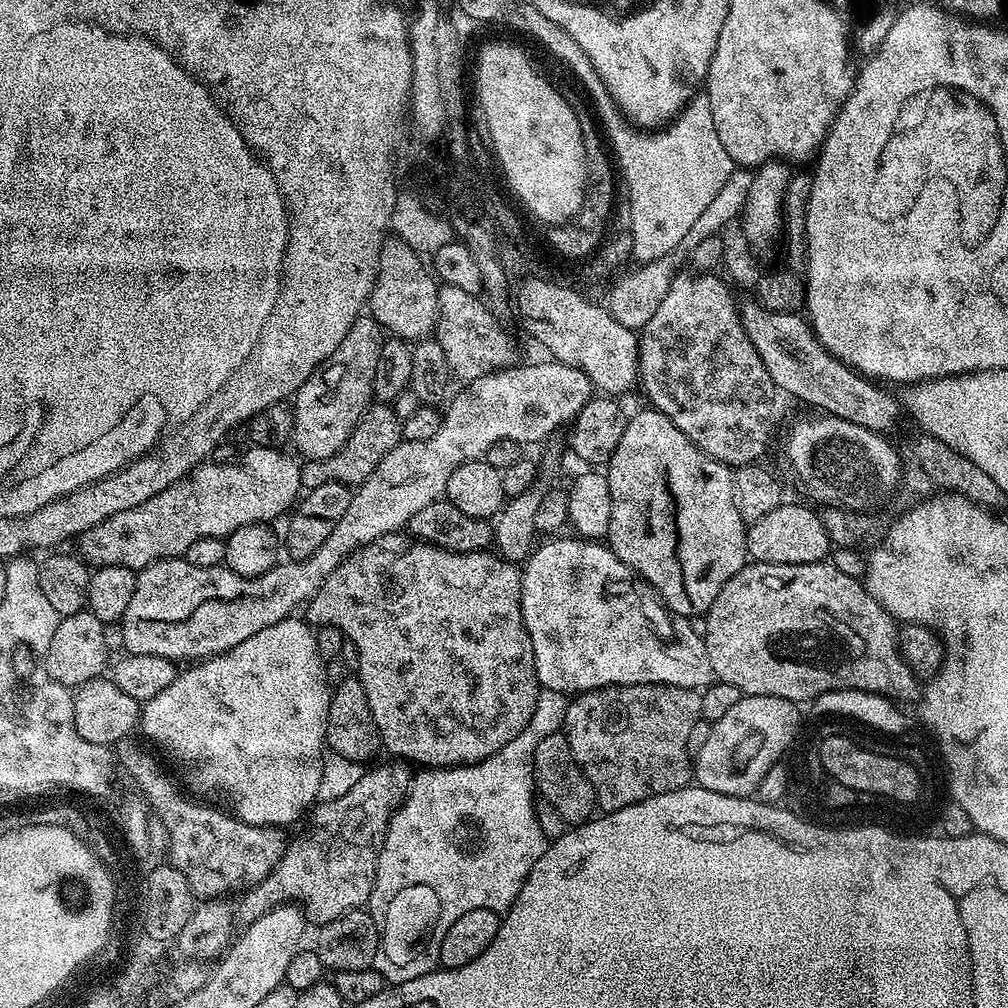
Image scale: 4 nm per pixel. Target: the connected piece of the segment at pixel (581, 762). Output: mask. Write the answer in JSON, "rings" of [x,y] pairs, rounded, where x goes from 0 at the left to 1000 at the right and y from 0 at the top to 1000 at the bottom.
{"rings":[[[607,679],[603,683],[590,683],[584,687],[568,689],[563,695],[558,725],[560,731],[565,736],[565,744],[567,745],[567,751],[571,754],[571,759],[579,765],[584,780],[589,784],[594,805],[602,808],[617,804],[621,800],[636,798],[641,792],[649,792],[653,788],[677,784],[688,777],[688,754],[683,745],[683,737],[685,736],[685,723],[688,720],[688,716],[692,716],[695,712],[694,687],[689,683],[674,683],[664,679]]]}

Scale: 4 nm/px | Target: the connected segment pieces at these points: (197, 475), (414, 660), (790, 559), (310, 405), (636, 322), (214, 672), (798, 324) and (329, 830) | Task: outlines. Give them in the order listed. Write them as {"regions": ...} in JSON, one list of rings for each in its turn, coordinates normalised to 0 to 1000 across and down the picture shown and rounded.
{"regions":[[[[250,442],[247,445],[243,452],[241,449],[226,460],[203,458],[177,478],[165,482],[165,486],[153,490],[153,494],[129,506],[121,506],[121,510],[113,510],[97,518],[97,522],[85,526],[77,534],[78,551],[91,562],[125,562],[138,565],[155,556],[182,553],[183,547],[196,534],[205,532],[225,534],[228,529],[242,520],[261,520],[270,518],[273,512],[281,513],[295,499],[300,488],[298,460],[290,457],[285,452],[285,447],[277,444]]],[[[400,527],[388,528],[355,547],[348,548],[340,558],[319,577],[319,581],[311,589],[304,600],[304,615],[307,620],[326,619],[341,628],[344,638],[353,642],[352,658],[357,659],[355,674],[362,686],[366,697],[367,708],[370,709],[374,722],[376,737],[380,745],[390,746],[390,751],[401,756],[408,756],[421,762],[450,762],[454,758],[470,758],[490,748],[502,736],[506,736],[526,716],[526,708],[532,699],[536,688],[536,678],[532,676],[530,665],[530,641],[526,637],[526,629],[520,620],[516,604],[516,569],[517,564],[509,557],[488,546],[479,548],[443,548],[430,540],[422,540]]],[[[776,498],[764,510],[741,521],[743,553],[751,560],[812,560],[822,555],[823,537],[811,505]]],[[[359,312],[343,327],[343,335],[335,347],[327,351],[304,375],[292,394],[289,439],[308,456],[327,454],[347,435],[351,423],[359,415],[365,402],[370,400],[371,363],[375,363],[375,347],[379,347],[382,330],[368,312]]],[[[728,167],[704,203],[696,208],[695,215],[681,228],[680,235],[673,240],[669,249],[663,253],[658,253],[656,257],[649,257],[644,261],[632,263],[631,267],[621,271],[610,280],[605,288],[603,299],[601,299],[601,305],[611,319],[615,319],[627,328],[639,325],[646,313],[649,312],[650,308],[653,308],[657,296],[661,294],[665,279],[677,265],[686,259],[687,252],[689,246],[693,245],[693,241],[706,232],[715,231],[720,222],[724,221],[730,214],[732,216],[735,213],[745,180],[746,171],[743,168]]],[[[287,613],[280,617],[272,617],[272,621],[264,621],[264,625],[256,625],[256,629],[244,633],[244,637],[236,637],[226,647],[219,651],[207,651],[197,657],[191,658],[180,666],[169,681],[148,694],[142,695],[139,703],[138,725],[143,725],[147,734],[152,734],[159,741],[158,749],[164,755],[168,754],[179,765],[178,773],[183,773],[182,781],[191,791],[202,796],[213,796],[219,803],[225,804],[229,809],[235,810],[245,817],[261,817],[263,819],[283,819],[290,817],[298,809],[305,807],[314,797],[315,776],[319,776],[319,756],[323,749],[322,730],[324,728],[324,702],[327,689],[327,678],[321,668],[323,657],[315,649],[313,626],[301,614]]],[[[745,300],[733,307],[734,318],[744,335],[748,339],[748,347],[752,347],[752,355],[756,355],[756,363],[760,363],[760,371],[764,371],[767,382],[774,385],[782,393],[795,397],[798,401],[807,401],[807,406],[822,413],[830,413],[839,419],[847,419],[847,423],[859,423],[859,427],[881,431],[881,428],[892,419],[895,414],[895,401],[880,389],[877,384],[866,376],[852,370],[848,365],[842,365],[831,355],[827,355],[813,341],[813,335],[806,329],[806,322],[797,313],[790,310],[769,310],[760,308],[753,300]]],[[[401,756],[389,757],[393,758],[366,761],[359,768],[359,772],[355,772],[355,777],[343,788],[339,788],[339,792],[322,794],[309,803],[310,814],[307,815],[306,822],[291,833],[289,830],[288,836],[283,840],[281,851],[274,856],[274,862],[259,877],[247,880],[241,886],[243,889],[238,901],[236,897],[237,912],[239,909],[242,915],[249,915],[273,897],[297,895],[304,899],[305,908],[313,909],[314,918],[320,919],[339,907],[360,902],[364,898],[373,870],[373,852],[377,846],[377,837],[381,833],[381,824],[385,821],[385,811],[400,795],[407,781],[406,759]]]]}

